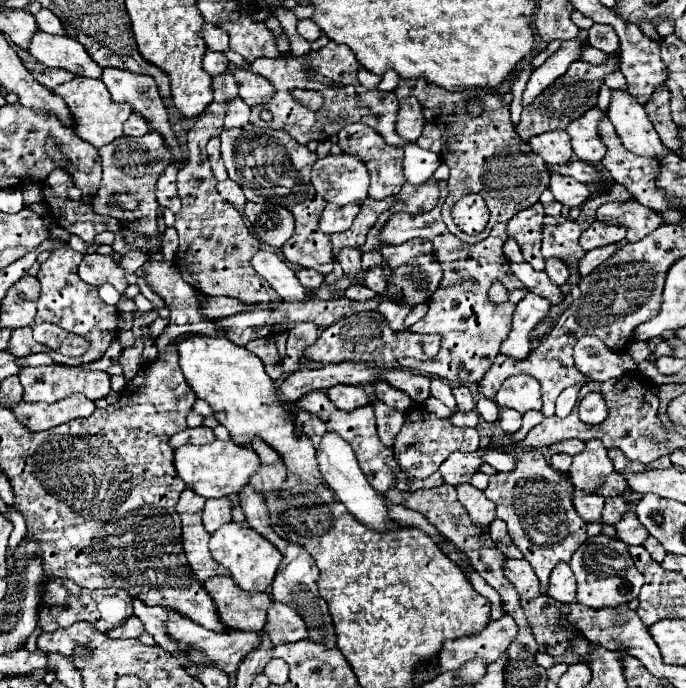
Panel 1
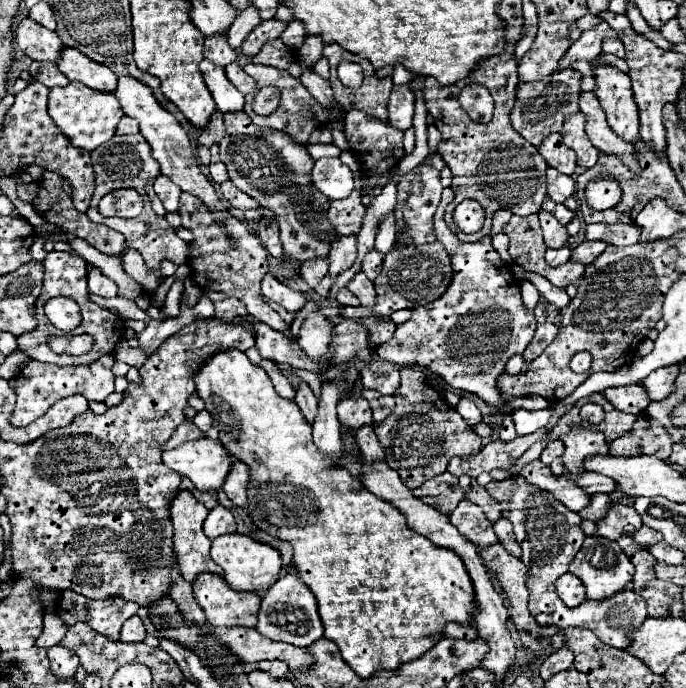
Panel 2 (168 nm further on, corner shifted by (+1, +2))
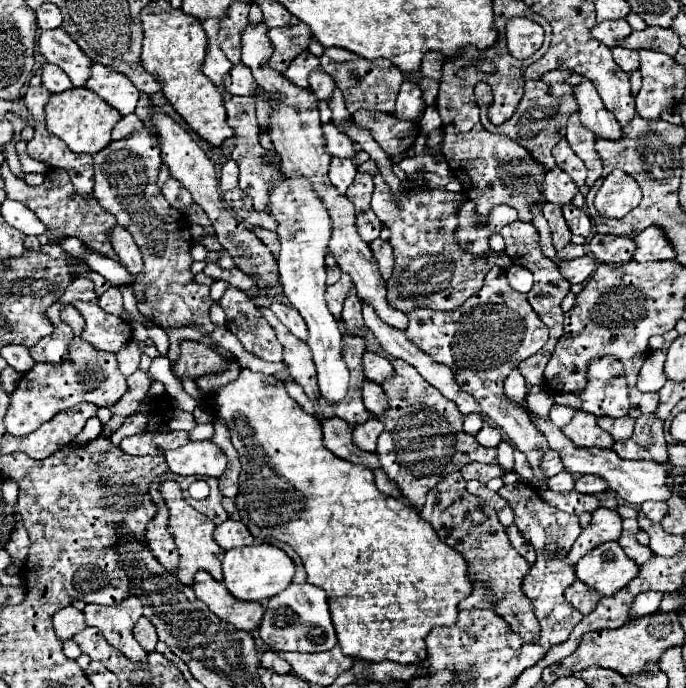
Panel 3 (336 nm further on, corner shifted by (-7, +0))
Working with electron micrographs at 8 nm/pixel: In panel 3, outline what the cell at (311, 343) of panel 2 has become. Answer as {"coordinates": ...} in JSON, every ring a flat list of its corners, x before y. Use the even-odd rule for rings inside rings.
{"coordinates":[[273,174,267,184,267,190,269,190,269,216,279,226,277,234,281,242,281,254,277,262,281,274,281,286,291,306,303,316,303,320,309,326,307,346,311,348,317,366,319,390,331,404,337,404,347,394,349,372,341,356,339,326,325,304,325,288,327,288,325,256,331,238,331,228,333,228,331,218,323,200,315,192,313,184,303,174,295,174,295,176]]}

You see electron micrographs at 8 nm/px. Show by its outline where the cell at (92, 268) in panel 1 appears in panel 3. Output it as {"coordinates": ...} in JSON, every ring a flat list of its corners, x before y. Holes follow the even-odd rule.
{"coordinates":[[109,288,101,298,99,304,105,312,115,314,115,316,123,316,123,298,121,298,121,290,119,288]]}

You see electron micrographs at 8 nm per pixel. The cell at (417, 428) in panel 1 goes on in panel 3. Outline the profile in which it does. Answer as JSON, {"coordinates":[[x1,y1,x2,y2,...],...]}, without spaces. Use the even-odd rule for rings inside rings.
{"coordinates":[[391,360,395,374,381,386,387,396,387,412,379,416,385,430,377,440,379,466,393,480,401,494,421,510,427,492,443,480,449,472,461,470,465,464,481,462,493,464,497,450,483,448,473,436,463,432,463,414,455,402,447,400,437,388,433,388,411,364,403,360],[395,448,395,450,393,450]]}

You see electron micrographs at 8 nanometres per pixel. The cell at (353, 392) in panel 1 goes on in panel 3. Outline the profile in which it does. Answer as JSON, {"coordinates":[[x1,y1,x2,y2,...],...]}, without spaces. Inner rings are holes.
{"coordinates":[[369,418,367,424,361,424,353,430,353,444,363,452,375,452,377,450,377,438,383,432,383,424,377,418]]}

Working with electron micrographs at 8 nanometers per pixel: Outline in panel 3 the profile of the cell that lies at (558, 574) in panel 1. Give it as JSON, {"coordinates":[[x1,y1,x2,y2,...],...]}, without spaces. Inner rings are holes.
{"coordinates":[[575,580,567,590,565,590,565,598,569,604,573,604,583,616,593,612,597,602,601,600,599,592,587,584,583,584,581,580]]}

